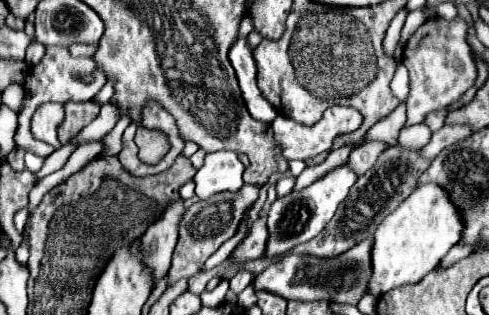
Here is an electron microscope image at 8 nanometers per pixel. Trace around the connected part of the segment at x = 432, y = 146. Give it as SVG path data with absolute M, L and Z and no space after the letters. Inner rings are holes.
M459 124L457 126L443 126L437 132L433 132L431 142L425 148L421 148L419 152L421 152L423 158L433 160L443 148L447 148L447 146L451 146L451 144L467 138L469 134L471 134L471 130L467 126L459 126Z

